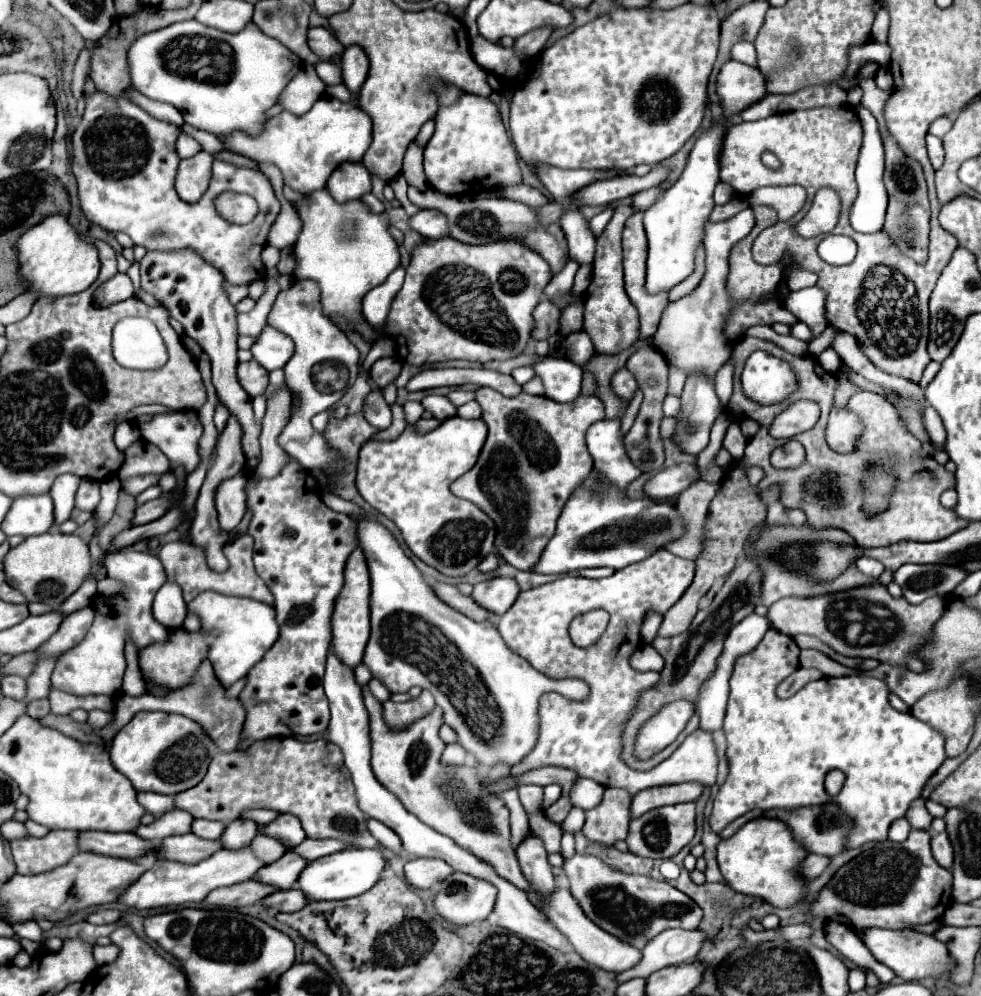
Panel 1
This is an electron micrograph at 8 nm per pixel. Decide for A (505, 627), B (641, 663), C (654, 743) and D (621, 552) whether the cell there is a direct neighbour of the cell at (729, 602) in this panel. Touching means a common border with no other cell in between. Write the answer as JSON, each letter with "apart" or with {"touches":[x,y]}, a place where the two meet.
{"A":{"touches":[624,729]},"B":{"touches":[660,654]},"C":{"touches":[668,741]},"D":"apart"}

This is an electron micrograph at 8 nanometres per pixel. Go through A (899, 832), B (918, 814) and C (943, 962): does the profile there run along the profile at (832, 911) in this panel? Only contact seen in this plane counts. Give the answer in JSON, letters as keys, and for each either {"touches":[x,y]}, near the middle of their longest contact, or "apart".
{"A":{"touches":[900,841]},"B":{"touches":[920,829]},"C":{"touches":[882,927]}}

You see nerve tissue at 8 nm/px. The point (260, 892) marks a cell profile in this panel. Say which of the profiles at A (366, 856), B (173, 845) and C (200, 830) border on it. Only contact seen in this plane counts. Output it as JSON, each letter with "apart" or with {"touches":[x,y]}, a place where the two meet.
{"A":"apart","B":"apart","C":"apart"}

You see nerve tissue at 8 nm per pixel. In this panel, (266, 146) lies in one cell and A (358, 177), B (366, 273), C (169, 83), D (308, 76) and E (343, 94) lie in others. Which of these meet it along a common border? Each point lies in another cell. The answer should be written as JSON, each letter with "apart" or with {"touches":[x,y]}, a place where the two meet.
{"A":{"touches":[338,165]},"B":{"touches":[315,190]},"C":{"touches":[247,134]},"D":{"touches":[306,111]},"E":{"touches":[337,98]}}

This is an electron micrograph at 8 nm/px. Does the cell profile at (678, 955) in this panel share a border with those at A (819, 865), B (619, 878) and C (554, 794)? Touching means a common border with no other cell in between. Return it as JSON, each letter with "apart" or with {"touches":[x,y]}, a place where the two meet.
{"A":"apart","B":{"touches":[668,929]},"C":"apart"}

